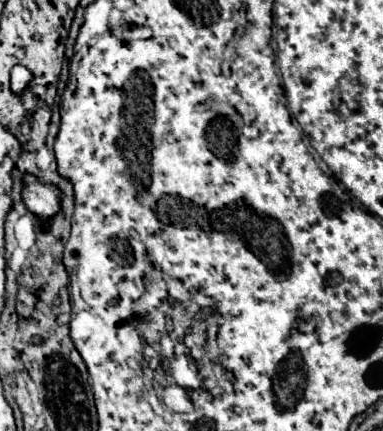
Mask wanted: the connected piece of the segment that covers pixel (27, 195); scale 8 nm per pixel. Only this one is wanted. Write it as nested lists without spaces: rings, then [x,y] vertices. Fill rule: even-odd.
[[[31,173],[23,175],[21,197],[23,197],[23,203],[27,205],[27,209],[39,221],[49,221],[61,209],[61,189],[57,185],[45,183],[43,179],[39,179]]]

